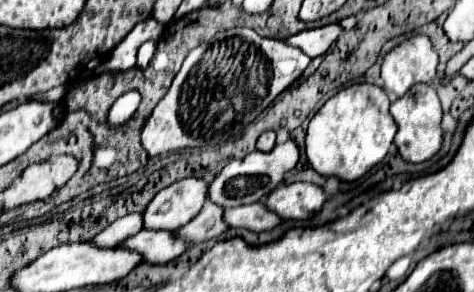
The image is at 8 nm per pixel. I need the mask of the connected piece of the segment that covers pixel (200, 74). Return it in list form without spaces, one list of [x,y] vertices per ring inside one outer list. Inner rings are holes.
[[[249,27],[219,31],[211,41],[193,49],[183,61],[183,67],[175,75],[169,91],[157,103],[141,129],[143,149],[153,157],[185,147],[219,145],[229,141],[231,137],[239,135],[243,127],[247,127],[283,89],[287,89],[305,71],[309,61],[311,57],[301,53],[297,47],[285,45],[281,39],[265,39]]]

